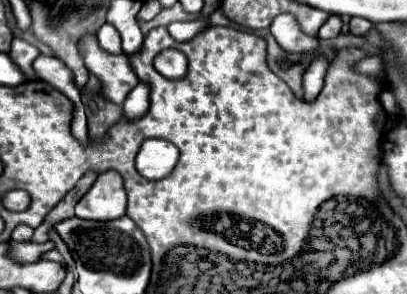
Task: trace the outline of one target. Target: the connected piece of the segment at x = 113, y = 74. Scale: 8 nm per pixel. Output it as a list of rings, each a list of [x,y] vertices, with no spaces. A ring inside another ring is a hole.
[[[90,33],[88,37],[80,39],[80,55],[84,57],[86,69],[98,77],[100,93],[104,93],[104,99],[122,105],[126,95],[138,85],[126,55],[112,55],[100,49],[96,37]]]

